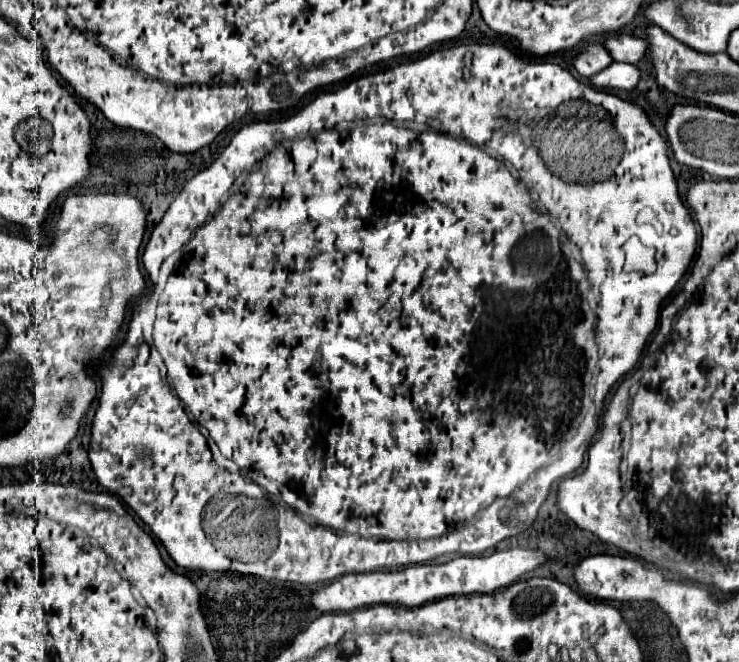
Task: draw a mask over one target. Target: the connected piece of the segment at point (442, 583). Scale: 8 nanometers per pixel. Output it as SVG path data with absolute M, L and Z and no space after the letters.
M502 550L494 552L492 556L462 556L454 558L446 564L416 564L396 570L376 570L376 572L360 572L360 574L346 574L334 580L332 584L324 586L322 590L314 592L312 604L320 612L348 612L364 606L376 604L392 604L392 606L420 606L430 600L438 600L444 596L466 596L466 594L488 594L498 588L510 586L516 582L524 572L534 570L546 560L542 552L534 550Z

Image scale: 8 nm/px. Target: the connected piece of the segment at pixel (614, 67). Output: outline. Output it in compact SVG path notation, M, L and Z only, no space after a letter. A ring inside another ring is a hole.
M612 62L608 68L604 68L600 74L594 74L590 78L590 84L596 88L620 88L620 90L632 90L638 84L640 72L634 64L620 64Z

